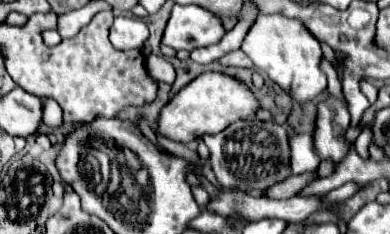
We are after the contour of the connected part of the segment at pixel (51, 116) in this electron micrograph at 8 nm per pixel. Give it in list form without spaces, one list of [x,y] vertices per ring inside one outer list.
[[[42,98],[43,102],[43,122],[49,128],[57,128],[63,124],[63,116],[61,116],[61,108],[59,104],[52,98]]]

